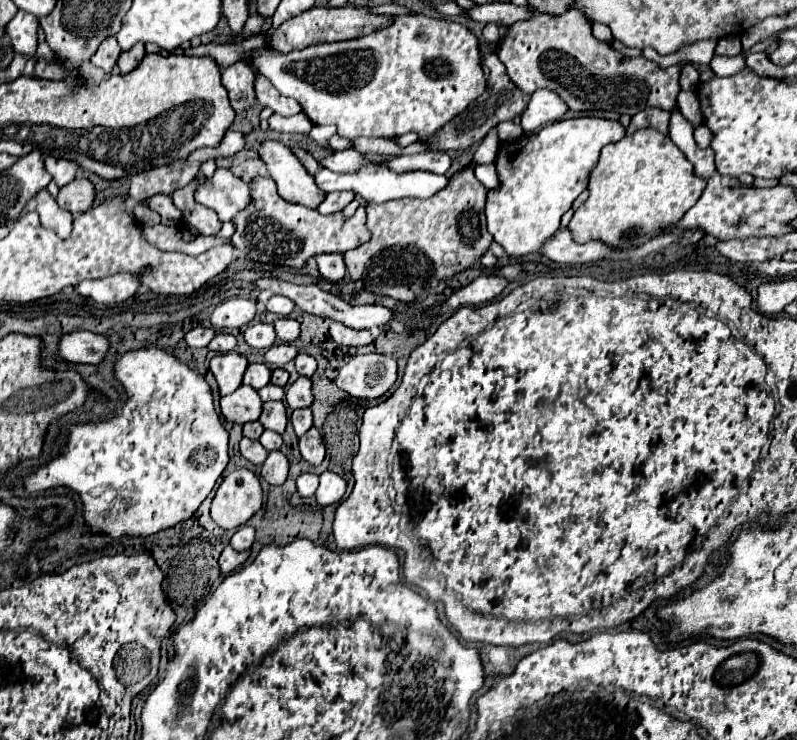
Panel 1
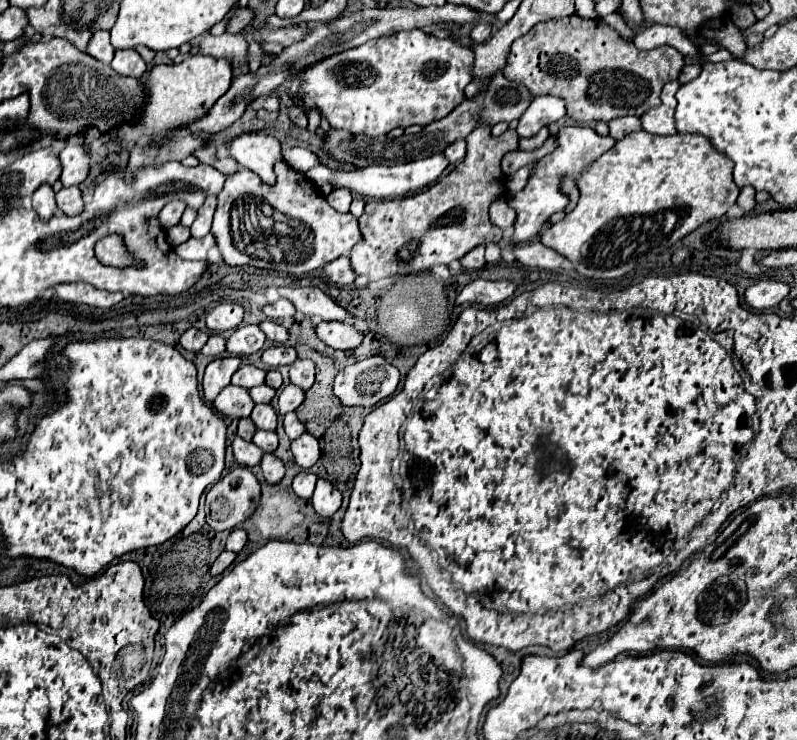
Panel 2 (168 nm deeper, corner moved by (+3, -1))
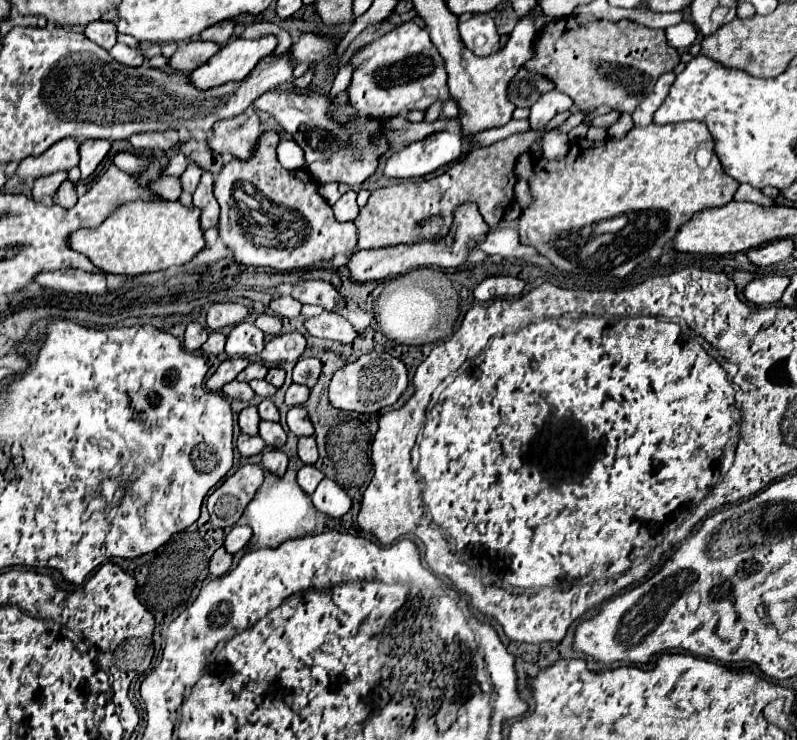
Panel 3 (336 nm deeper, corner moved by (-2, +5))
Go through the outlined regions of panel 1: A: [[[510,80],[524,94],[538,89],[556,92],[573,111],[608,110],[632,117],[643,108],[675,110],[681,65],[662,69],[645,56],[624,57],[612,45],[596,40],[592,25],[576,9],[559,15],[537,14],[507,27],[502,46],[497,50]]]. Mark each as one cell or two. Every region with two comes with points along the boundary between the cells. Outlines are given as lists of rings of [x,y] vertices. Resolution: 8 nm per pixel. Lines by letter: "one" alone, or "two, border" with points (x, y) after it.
A: one

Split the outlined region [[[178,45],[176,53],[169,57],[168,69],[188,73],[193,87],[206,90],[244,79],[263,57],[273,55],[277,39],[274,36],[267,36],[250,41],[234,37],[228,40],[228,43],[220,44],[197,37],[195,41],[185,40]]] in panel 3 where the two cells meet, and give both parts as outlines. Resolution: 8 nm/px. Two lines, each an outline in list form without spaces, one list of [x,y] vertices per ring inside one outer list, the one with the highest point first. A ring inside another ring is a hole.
[[[274,36],[251,41],[234,37],[223,44],[218,53],[212,54],[205,63],[189,73],[190,84],[206,90],[240,81],[263,57],[273,55],[276,46],[277,39]]]
[[[201,39],[185,40],[178,43],[178,50],[169,57],[168,69],[190,73],[200,67],[205,61],[218,53],[223,44]]]

